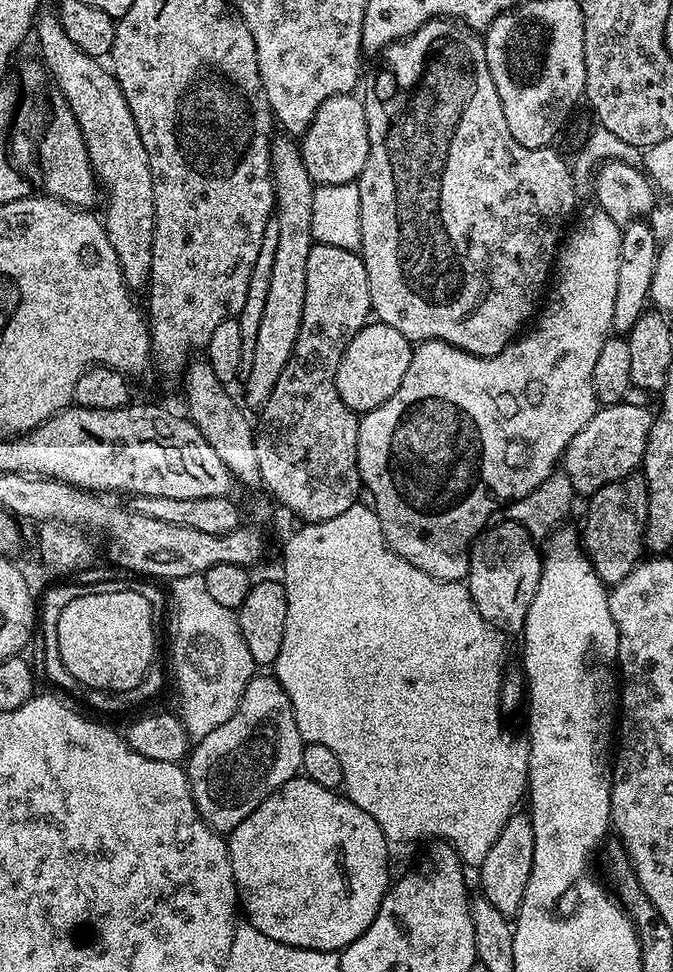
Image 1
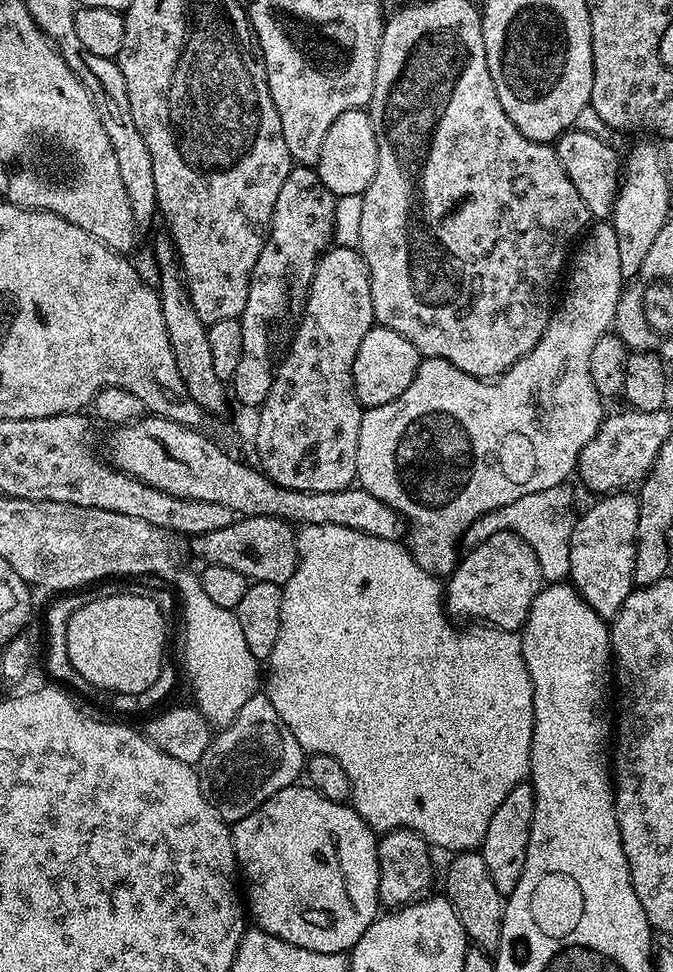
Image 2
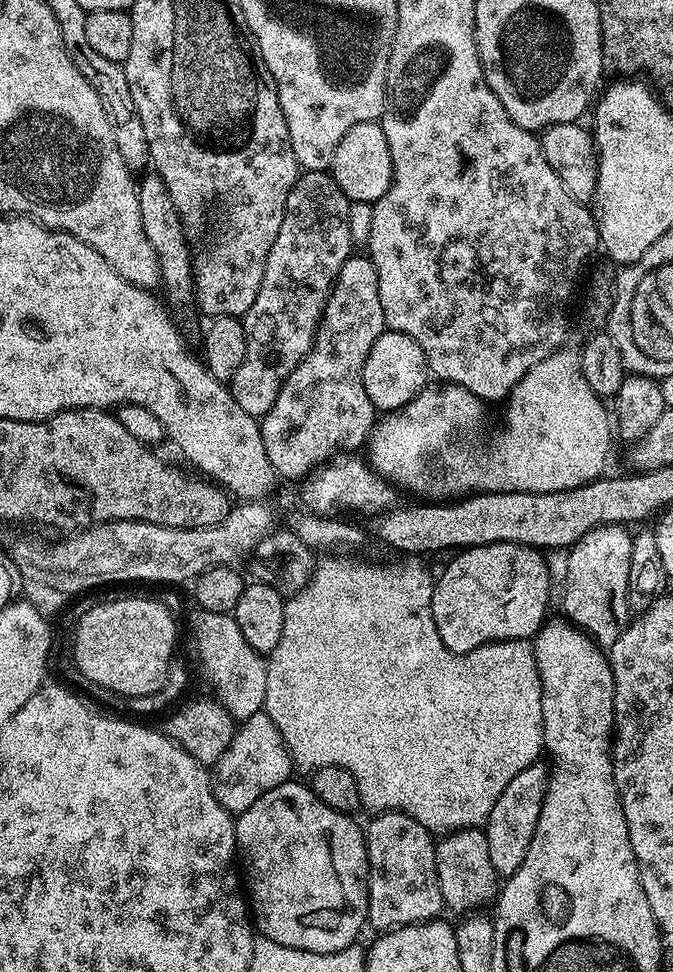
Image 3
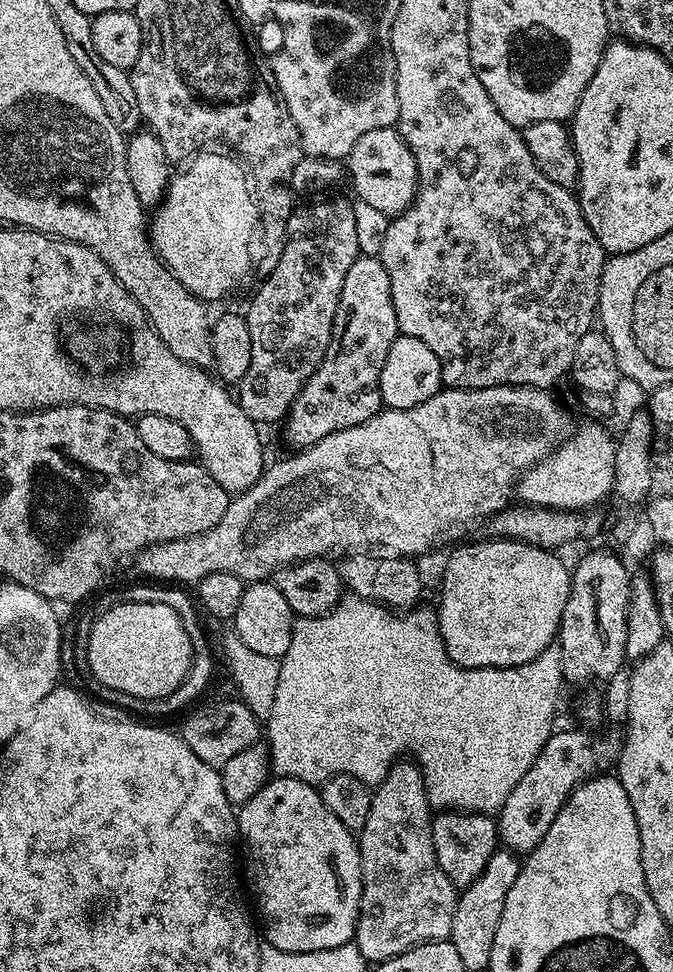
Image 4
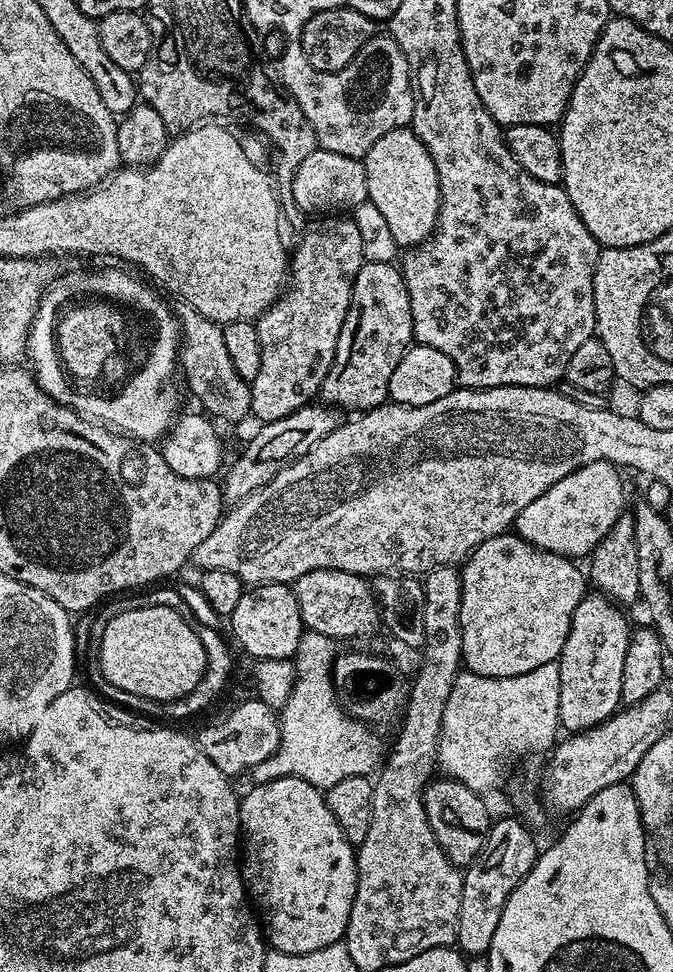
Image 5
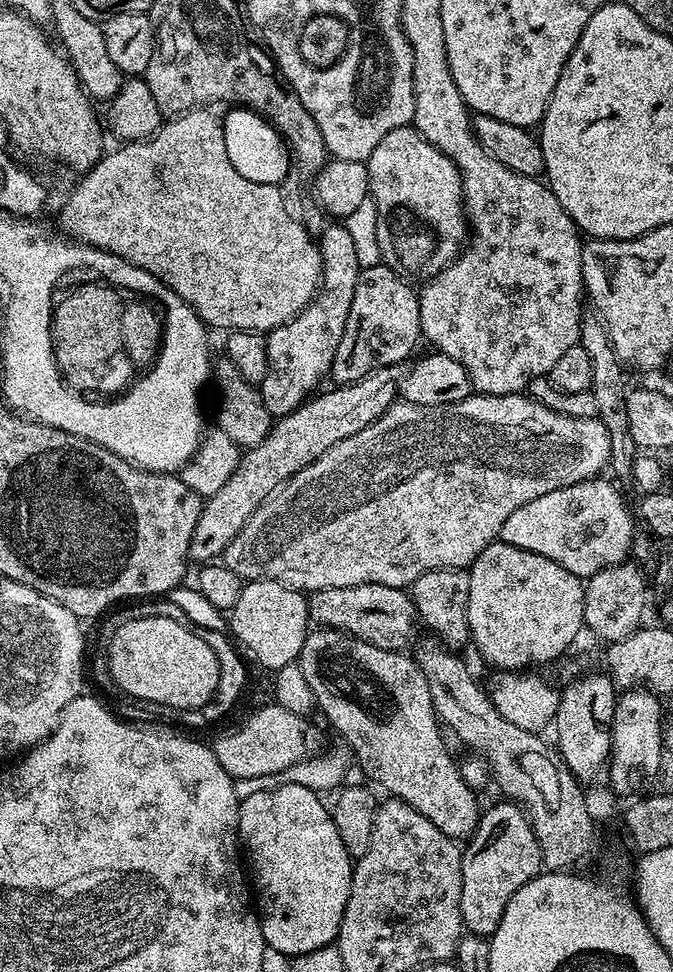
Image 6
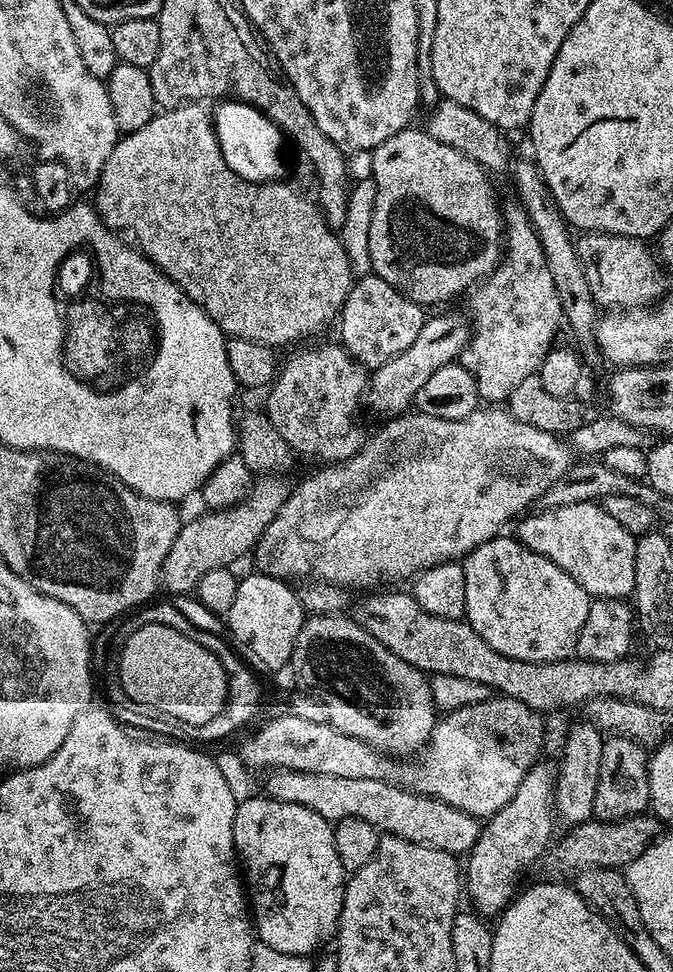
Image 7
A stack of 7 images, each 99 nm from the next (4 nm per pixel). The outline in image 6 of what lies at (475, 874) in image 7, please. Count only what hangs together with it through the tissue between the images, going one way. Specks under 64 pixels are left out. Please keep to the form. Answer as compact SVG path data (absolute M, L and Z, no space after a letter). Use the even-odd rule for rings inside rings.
M503 803L494 805L481 815L480 824L460 857L462 922L471 935L485 938L492 937L494 930L498 930L498 922L502 922L502 914L506 914L506 902L510 902L526 882L542 872L540 847L532 824L519 804Z

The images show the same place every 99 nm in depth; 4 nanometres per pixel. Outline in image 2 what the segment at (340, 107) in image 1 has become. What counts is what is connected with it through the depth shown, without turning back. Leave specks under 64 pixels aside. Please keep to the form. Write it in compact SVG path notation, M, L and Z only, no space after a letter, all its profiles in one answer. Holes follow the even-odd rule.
M363 108L346 110L326 130L326 138L320 147L320 160L314 165L318 178L330 190L332 195L363 196L374 178L378 166L378 142L374 138L374 126Z

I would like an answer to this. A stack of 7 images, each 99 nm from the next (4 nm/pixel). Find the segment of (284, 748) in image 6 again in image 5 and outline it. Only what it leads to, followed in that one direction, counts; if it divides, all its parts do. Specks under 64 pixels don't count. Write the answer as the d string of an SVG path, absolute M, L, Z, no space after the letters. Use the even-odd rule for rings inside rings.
M258 698L244 700L237 708L232 708L221 720L208 724L198 735L200 749L229 778L236 778L239 772L251 773L258 762L266 762L280 745L280 718L277 709L266 706Z

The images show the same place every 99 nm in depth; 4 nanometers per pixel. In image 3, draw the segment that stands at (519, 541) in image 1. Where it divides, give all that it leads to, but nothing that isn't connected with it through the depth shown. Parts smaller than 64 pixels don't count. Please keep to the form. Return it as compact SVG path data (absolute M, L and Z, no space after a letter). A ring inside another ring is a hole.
M498 542L457 551L455 558L439 569L432 585L432 613L438 638L459 656L498 640L531 641L549 619L548 603L553 603L552 582L547 572L545 553L524 544Z

